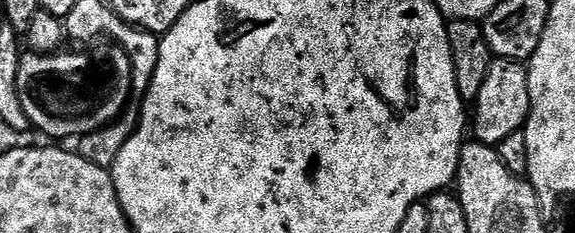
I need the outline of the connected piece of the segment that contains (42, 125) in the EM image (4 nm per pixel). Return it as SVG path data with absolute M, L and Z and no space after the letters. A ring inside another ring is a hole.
M109 45L110 47L98 47L95 51L92 49L82 49L77 55L70 51L67 55L63 53L54 53L49 57L37 53L23 54L18 70L18 96L20 105L24 105L24 113L28 117L31 128L36 132L43 131L46 135L51 135L51 140L66 141L69 135L81 137L90 135L93 131L99 131L102 127L108 127L115 119L121 116L122 112L127 110L126 103L132 99L131 94L131 68L128 56L118 45Z

